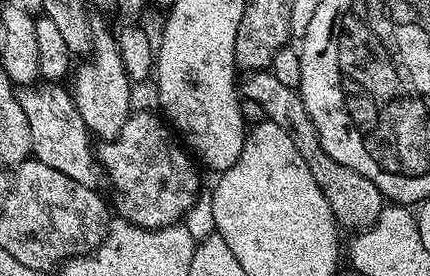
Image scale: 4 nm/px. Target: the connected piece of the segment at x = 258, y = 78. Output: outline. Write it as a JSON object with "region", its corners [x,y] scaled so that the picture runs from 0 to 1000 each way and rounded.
{"region":[[[581,254],[560,279],[558,333],[565,351],[586,370],[605,370],[619,402],[619,435],[630,449],[649,449],[672,478],[684,525],[707,572],[712,609],[726,616],[726,645],[744,674],[753,717],[763,717],[763,746],[772,746],[777,793],[798,830],[849,833],[863,826],[877,801],[893,750],[888,692],[870,670],[847,630],[800,601],[800,587],[781,587],[749,536],[744,486],[735,486],[730,435],[702,366],[702,337],[691,315],[663,304],[647,275],[635,275],[628,254]]]}

